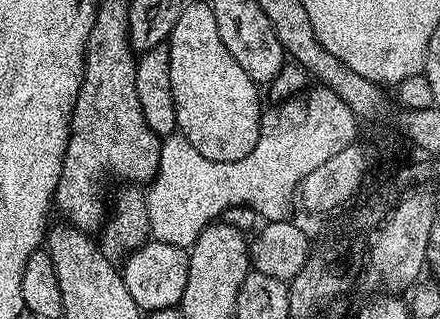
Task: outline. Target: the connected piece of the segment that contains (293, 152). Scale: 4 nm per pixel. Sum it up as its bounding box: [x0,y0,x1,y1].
[146,86,358,249]

